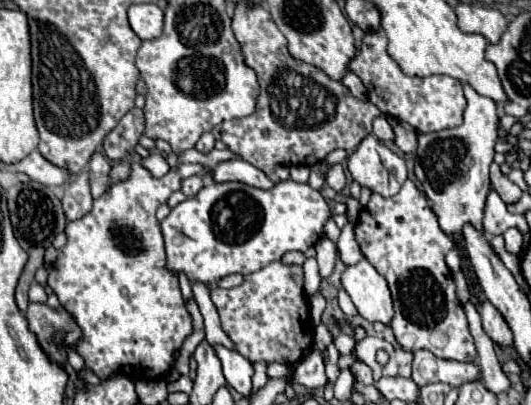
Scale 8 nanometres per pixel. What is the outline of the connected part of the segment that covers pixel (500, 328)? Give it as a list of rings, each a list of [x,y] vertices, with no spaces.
[[[489,300],[481,304],[481,316],[483,316],[483,330],[495,344],[499,344],[501,348],[513,346],[513,334],[507,322],[503,320],[499,310]]]

